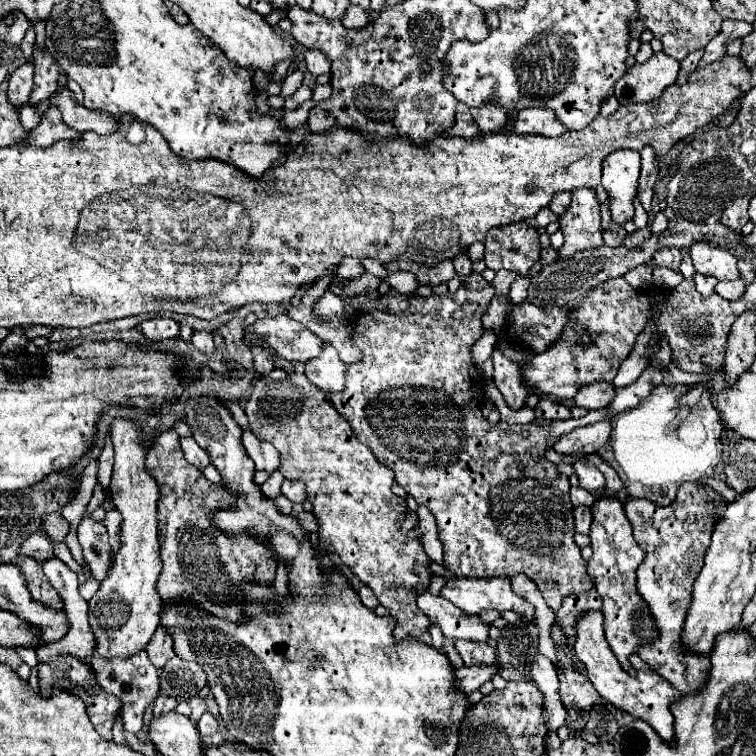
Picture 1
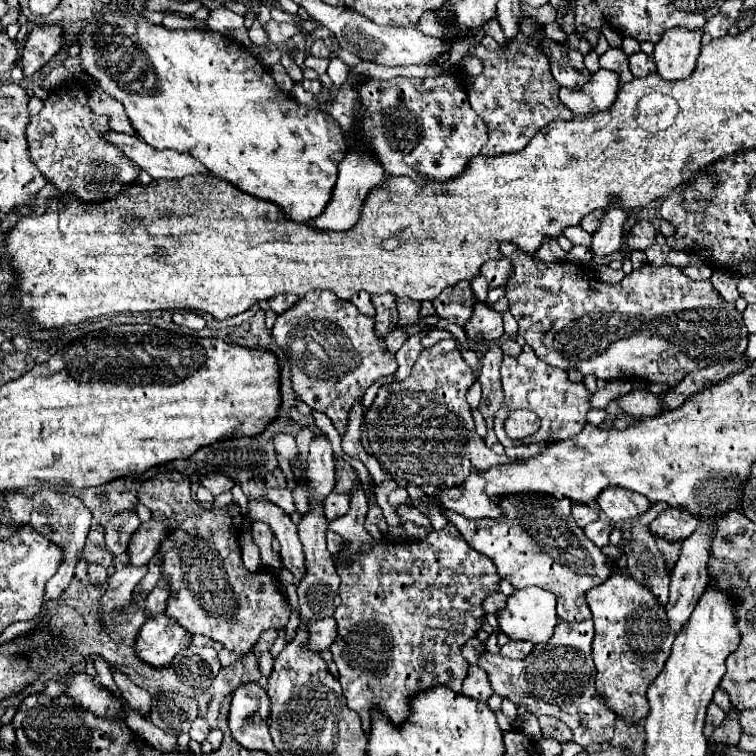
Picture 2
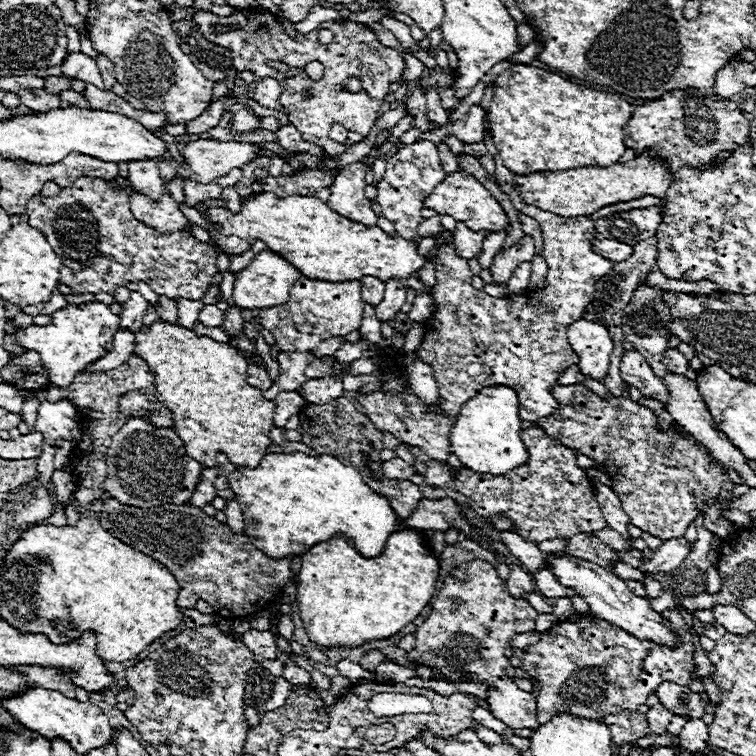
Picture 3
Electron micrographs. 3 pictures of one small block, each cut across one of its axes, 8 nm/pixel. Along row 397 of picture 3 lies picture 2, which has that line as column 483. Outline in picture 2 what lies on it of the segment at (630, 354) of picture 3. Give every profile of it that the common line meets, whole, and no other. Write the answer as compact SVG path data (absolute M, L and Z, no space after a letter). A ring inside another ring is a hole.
M558 620L554 636L534 646L534 666L526 666L526 662L504 658L500 652L492 654L486 648L478 656L478 666L488 672L492 688L496 694L510 698L514 704L522 704L528 712L540 716L556 716L562 720L574 736L574 742L580 746L610 742L614 736L614 720L616 714L608 710L604 698L596 692L596 668L592 662L592 640L594 640L594 622L566 622Z

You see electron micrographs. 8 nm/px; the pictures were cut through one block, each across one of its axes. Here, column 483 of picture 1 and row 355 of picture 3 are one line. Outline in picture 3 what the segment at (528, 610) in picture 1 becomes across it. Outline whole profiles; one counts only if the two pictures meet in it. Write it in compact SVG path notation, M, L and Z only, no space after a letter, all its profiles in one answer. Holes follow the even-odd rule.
M580 318L568 326L568 342L580 358L580 372L602 382L608 374L610 354L614 350L608 330L596 322Z

